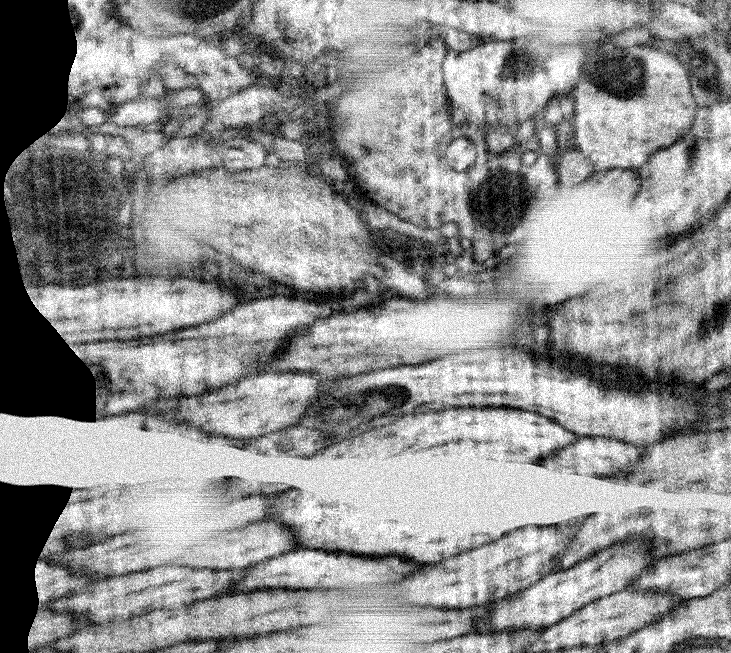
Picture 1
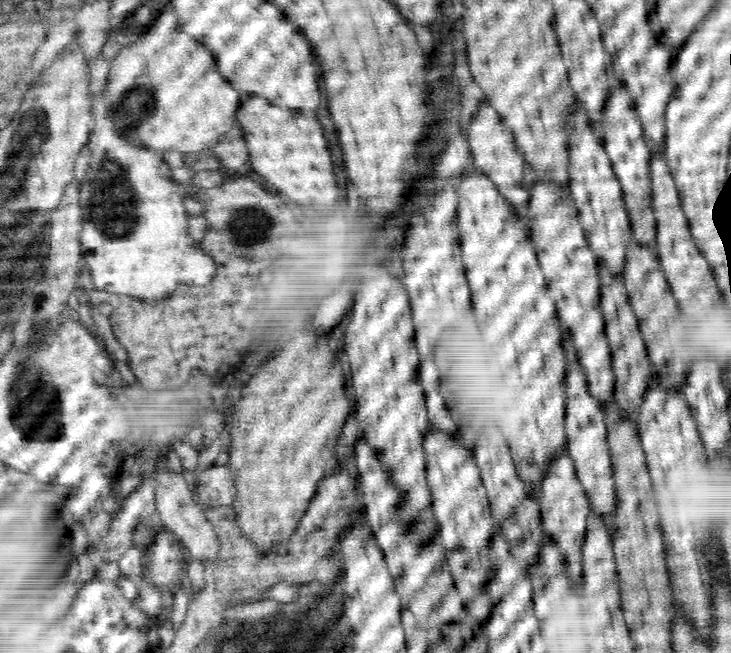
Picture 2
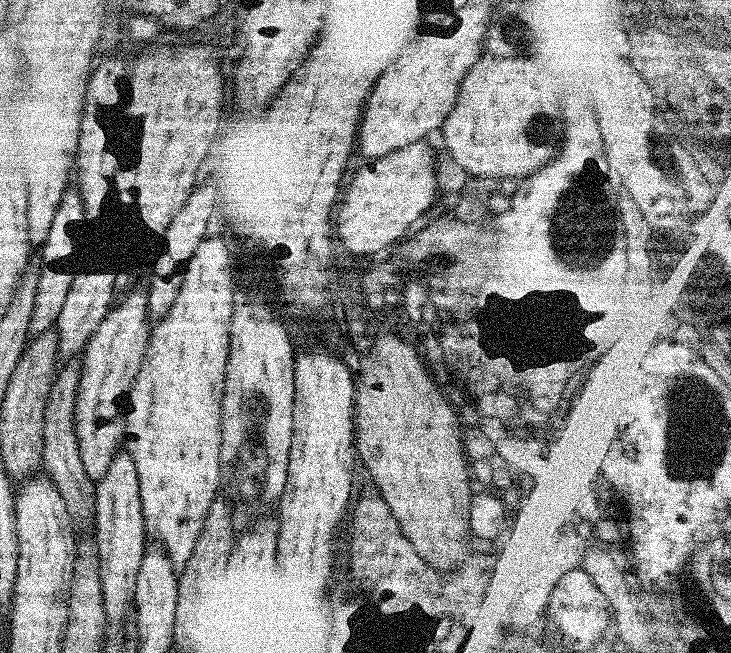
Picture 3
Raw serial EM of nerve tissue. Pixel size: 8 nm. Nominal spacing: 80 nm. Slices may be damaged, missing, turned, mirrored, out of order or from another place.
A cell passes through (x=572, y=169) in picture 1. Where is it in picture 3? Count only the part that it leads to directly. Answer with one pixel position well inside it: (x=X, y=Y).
(x=450, y=176)

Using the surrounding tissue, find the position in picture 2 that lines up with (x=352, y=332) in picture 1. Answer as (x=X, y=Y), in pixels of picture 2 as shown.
(x=378, y=377)

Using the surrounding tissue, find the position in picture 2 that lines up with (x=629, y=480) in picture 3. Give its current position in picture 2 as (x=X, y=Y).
(x=108, y=436)

